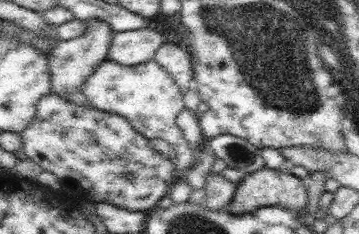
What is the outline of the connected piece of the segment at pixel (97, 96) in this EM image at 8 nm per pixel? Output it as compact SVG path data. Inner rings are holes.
M108 59L87 83L85 92L93 106L127 117L146 137L167 139L180 154L178 174L185 173L197 163L198 152L191 149L187 135L177 123L186 108L185 93L175 77L156 60L139 66L125 66Z

